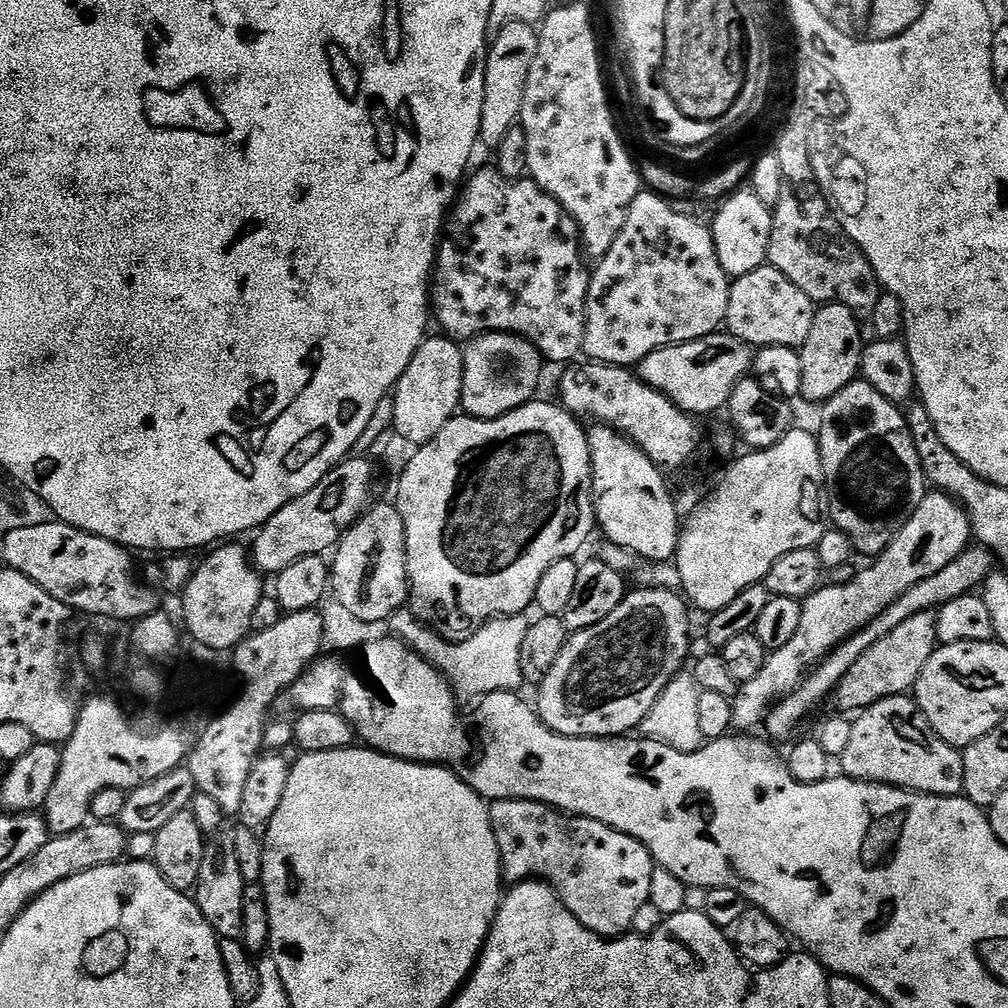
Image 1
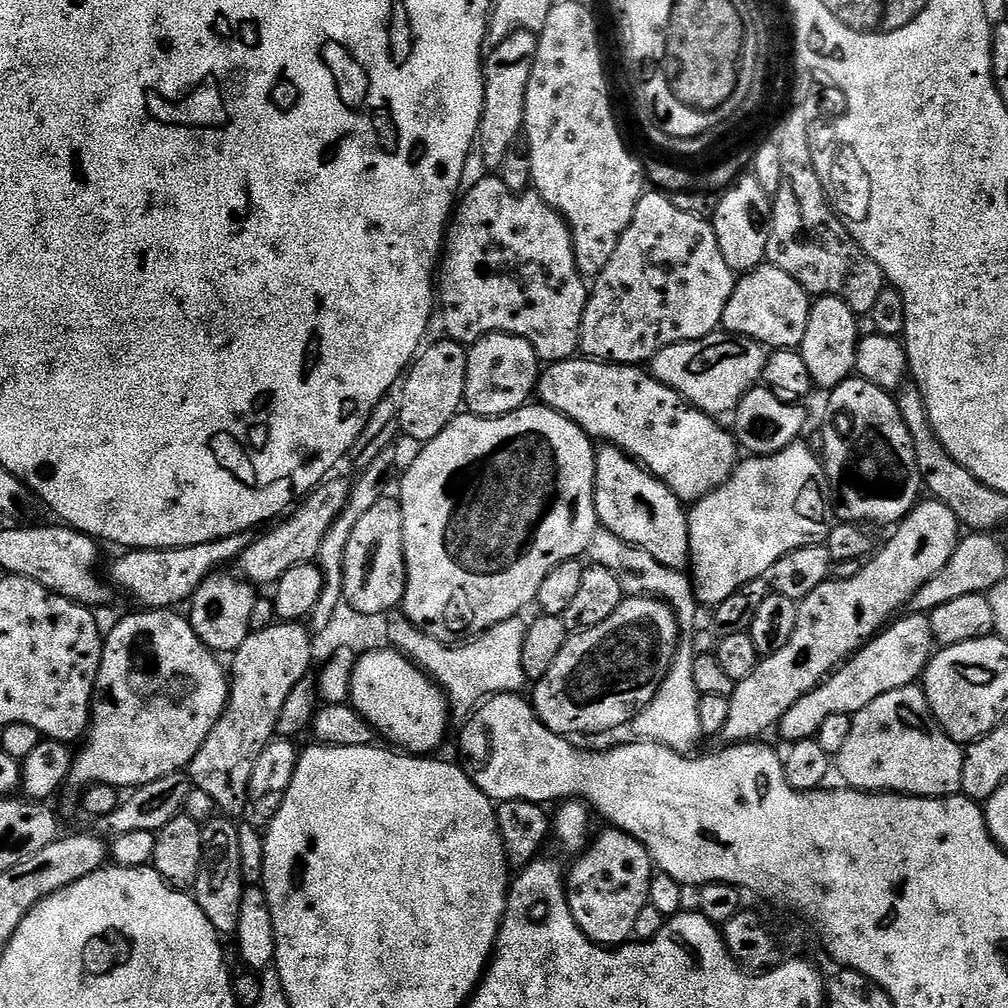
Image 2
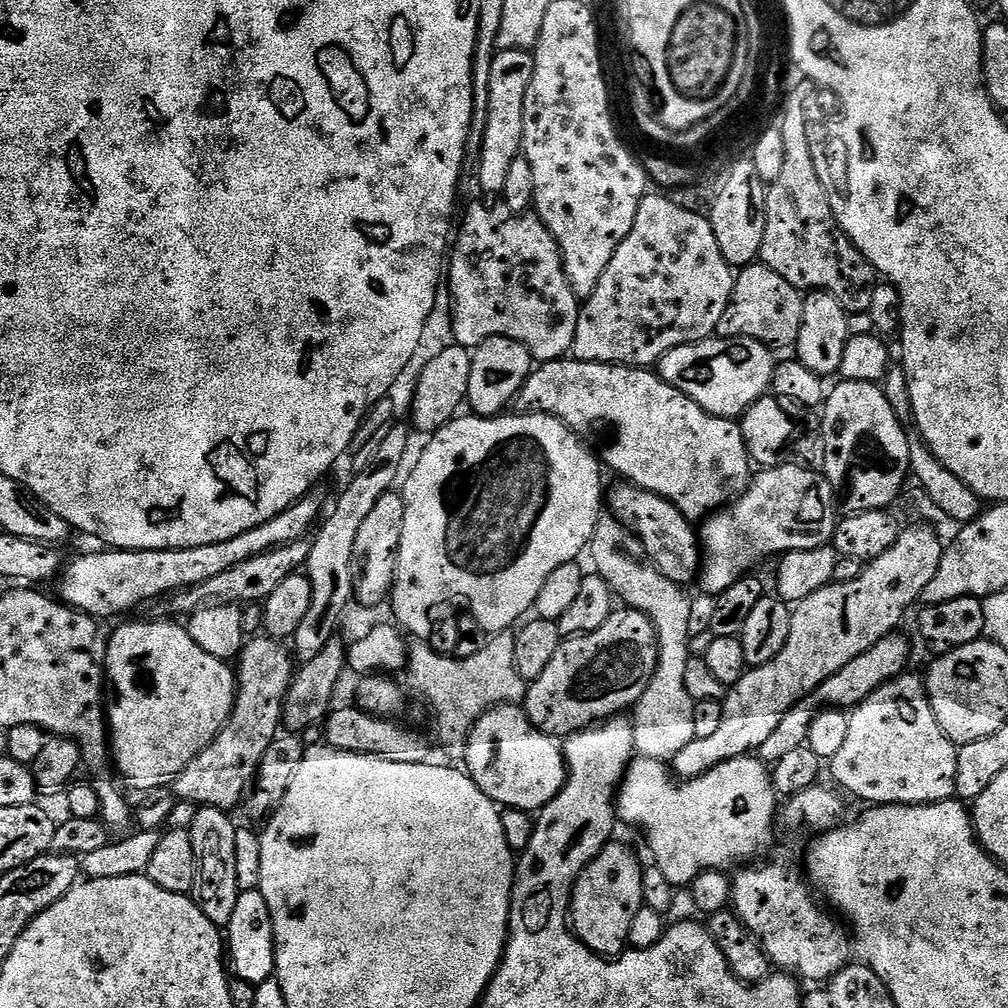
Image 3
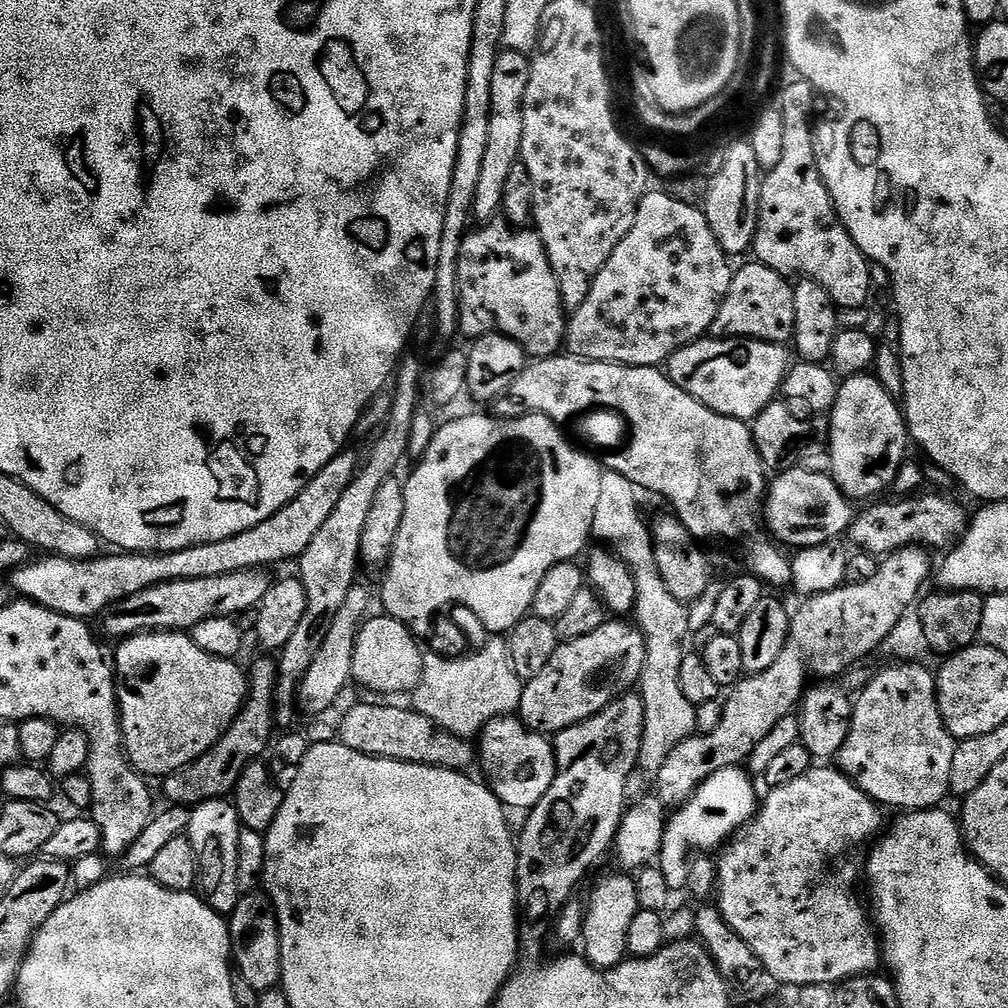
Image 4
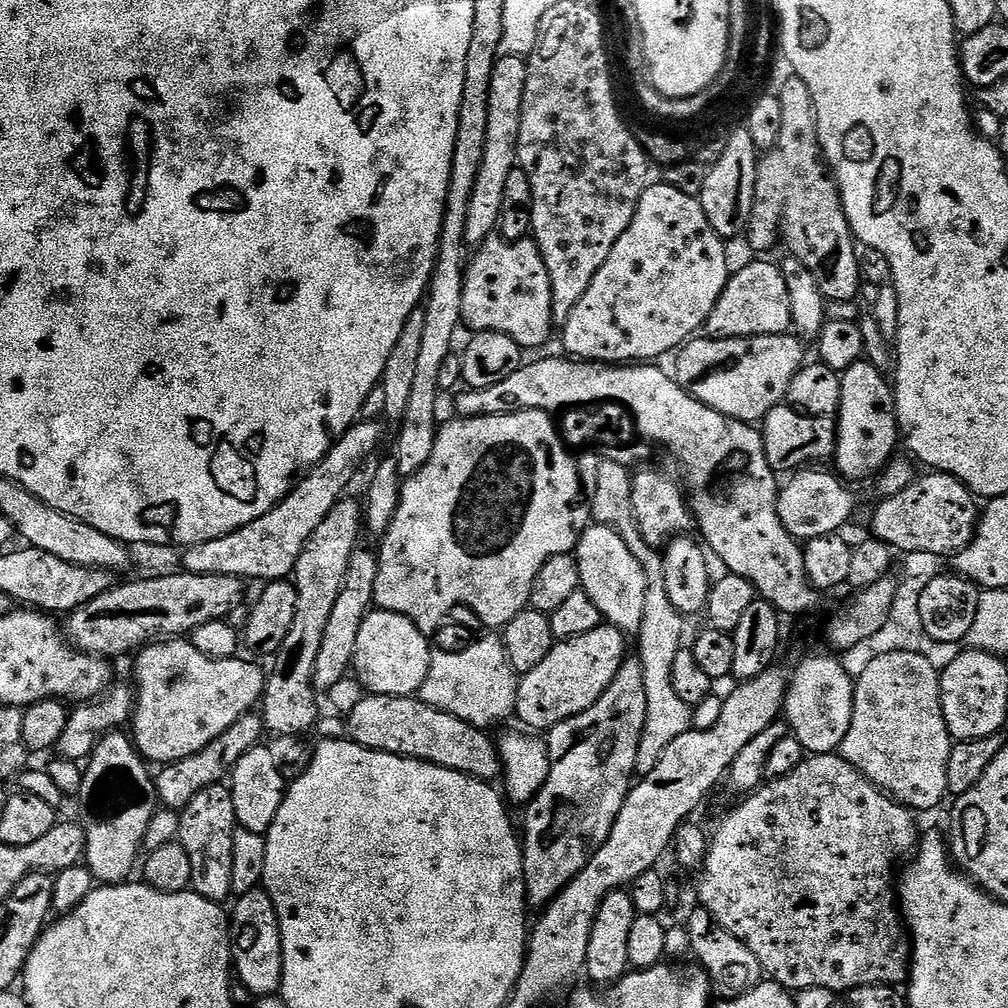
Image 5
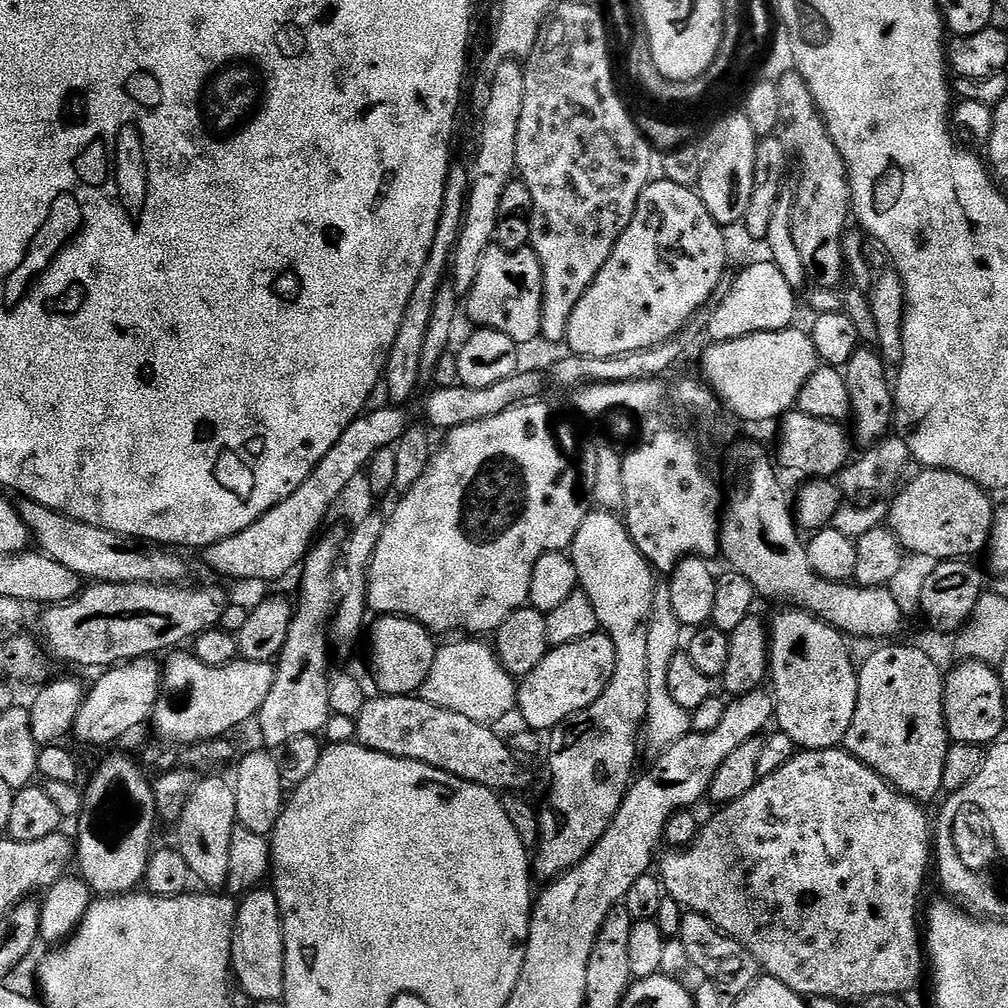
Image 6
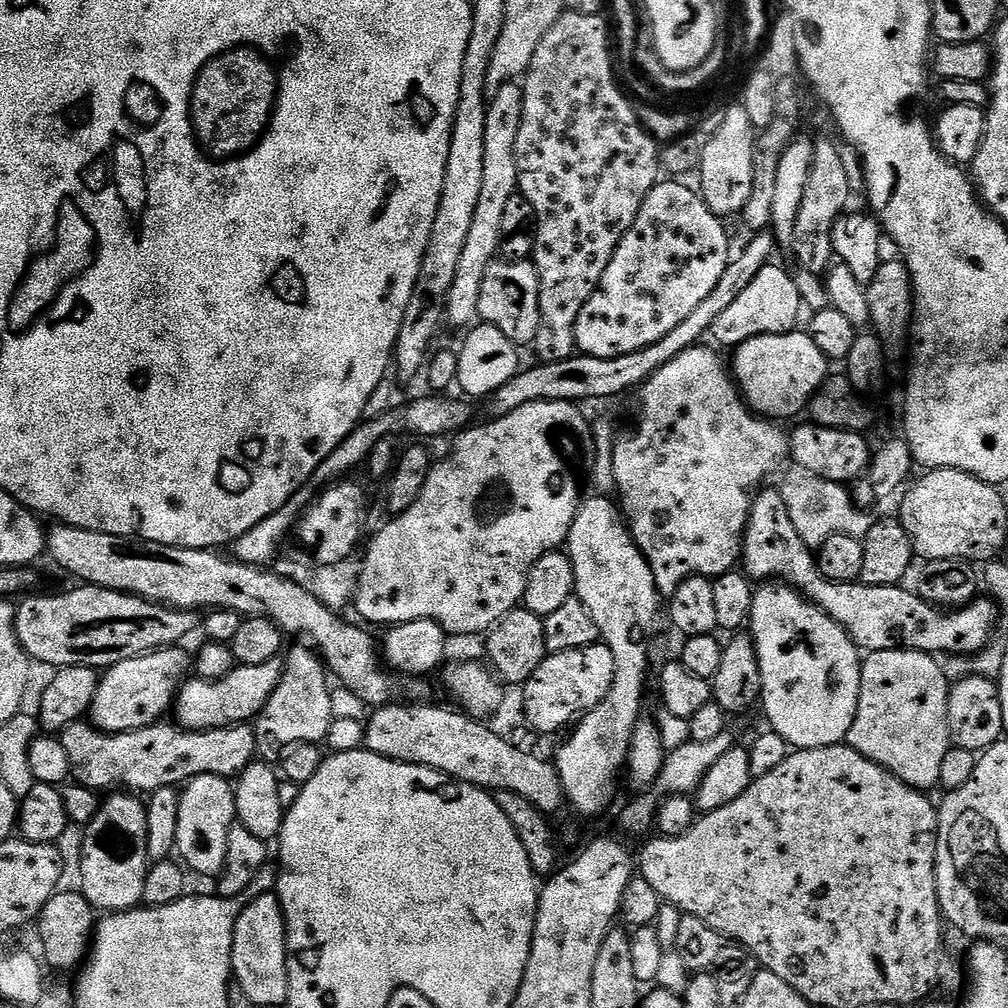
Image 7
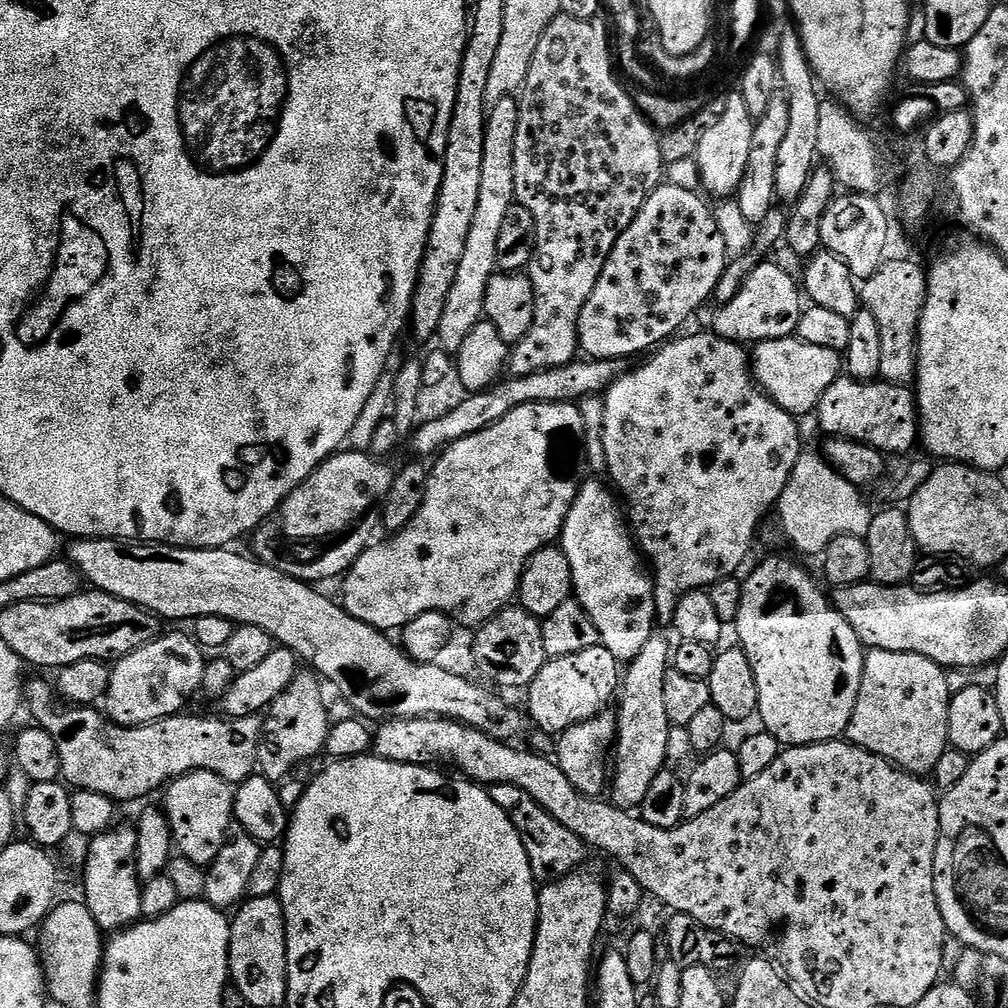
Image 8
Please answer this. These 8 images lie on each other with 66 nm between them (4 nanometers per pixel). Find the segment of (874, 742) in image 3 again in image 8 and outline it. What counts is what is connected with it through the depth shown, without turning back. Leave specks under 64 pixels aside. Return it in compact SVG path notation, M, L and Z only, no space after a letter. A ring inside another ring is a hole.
M881 648L869 651L864 658L862 686L858 690L858 702L854 702L854 714L846 733L849 744L865 748L876 756L910 772L913 776L927 777L938 766L938 758L948 751L948 711L953 693L946 686L948 672L930 658L913 652L887 652Z

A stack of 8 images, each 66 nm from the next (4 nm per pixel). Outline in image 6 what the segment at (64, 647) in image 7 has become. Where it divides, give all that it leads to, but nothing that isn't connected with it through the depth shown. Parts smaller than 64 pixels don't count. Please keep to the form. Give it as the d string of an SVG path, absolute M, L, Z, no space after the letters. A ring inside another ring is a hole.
M102 584L85 587L80 595L67 604L48 606L40 616L39 643L53 661L65 660L80 668L107 670L134 660L151 657L152 652L179 649L184 643L195 641L202 632L213 631L230 605L220 588L184 588L167 584Z

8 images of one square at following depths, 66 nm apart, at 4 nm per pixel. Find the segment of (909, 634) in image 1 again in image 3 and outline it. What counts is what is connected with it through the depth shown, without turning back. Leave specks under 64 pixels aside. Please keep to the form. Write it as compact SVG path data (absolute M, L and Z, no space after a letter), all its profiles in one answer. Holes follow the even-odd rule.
M893 634L882 638L874 646L870 646L870 650L858 654L858 658L854 658L854 662L846 662L846 666L842 666L842 670L838 670L838 674L826 678L826 682L822 682L812 691L812 695L805 696L790 711L782 714L778 726L770 733L770 738L766 738L766 742L762 742L762 746L758 750L759 759L768 766L777 764L787 751L794 750L806 743L816 713L825 706L851 710L861 704L871 692L876 692L885 682L901 675L907 669L904 667L908 664L908 640L900 635Z

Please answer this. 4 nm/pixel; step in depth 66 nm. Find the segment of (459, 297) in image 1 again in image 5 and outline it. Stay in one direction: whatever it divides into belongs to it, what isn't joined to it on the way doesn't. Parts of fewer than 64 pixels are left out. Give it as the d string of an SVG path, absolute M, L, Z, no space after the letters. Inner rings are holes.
M493 234L471 253L464 273L462 324L473 333L501 332L521 350L540 348L552 336L552 287L535 239L505 240Z

